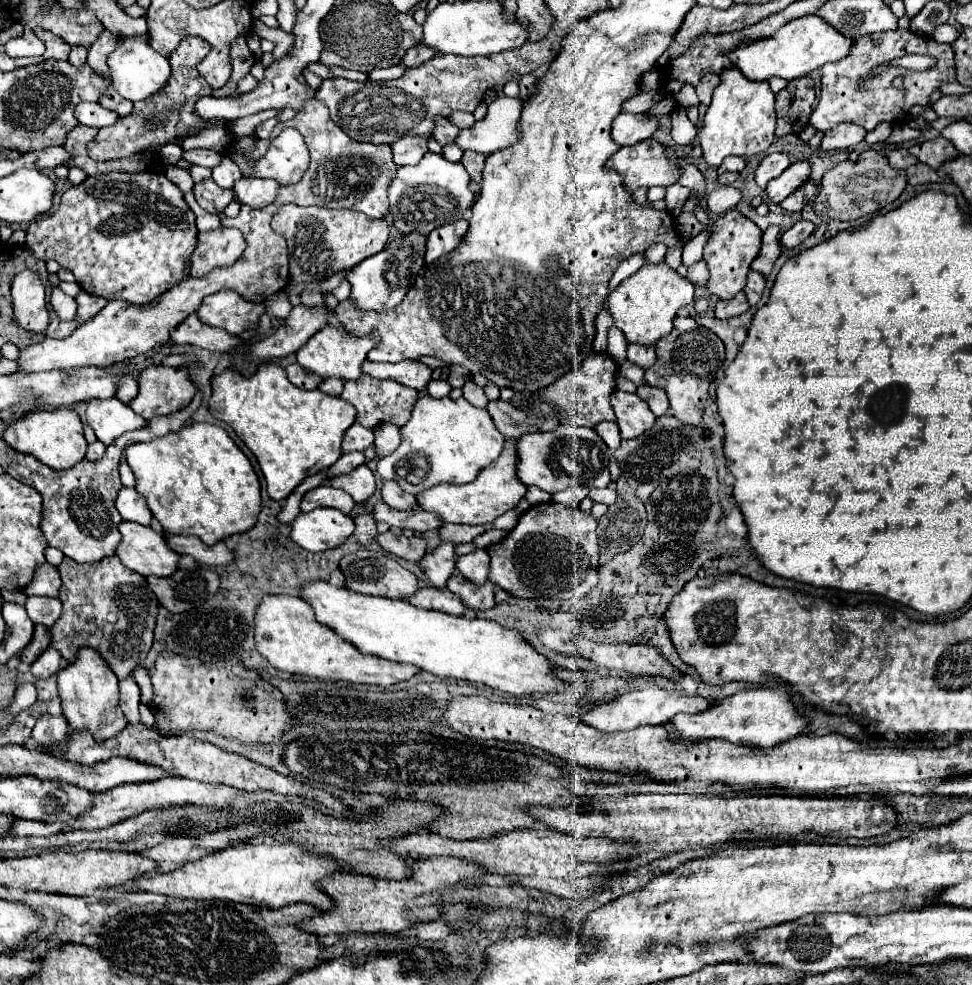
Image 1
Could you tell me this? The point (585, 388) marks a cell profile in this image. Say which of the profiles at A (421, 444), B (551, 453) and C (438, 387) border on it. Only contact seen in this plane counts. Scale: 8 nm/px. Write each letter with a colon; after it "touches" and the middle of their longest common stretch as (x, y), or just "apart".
A: touches (493, 423)
B: touches (555, 428)
C: apart

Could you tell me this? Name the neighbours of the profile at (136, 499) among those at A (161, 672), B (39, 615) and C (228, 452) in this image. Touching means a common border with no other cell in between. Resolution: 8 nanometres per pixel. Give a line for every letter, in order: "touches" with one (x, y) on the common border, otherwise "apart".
A: apart
B: apart
C: touches (145, 500)

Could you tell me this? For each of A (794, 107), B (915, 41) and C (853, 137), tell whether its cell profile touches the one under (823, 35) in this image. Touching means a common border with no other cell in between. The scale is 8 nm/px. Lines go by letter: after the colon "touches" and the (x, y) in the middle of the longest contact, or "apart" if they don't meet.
A: touches (799, 77)
B: touches (840, 58)
C: apart

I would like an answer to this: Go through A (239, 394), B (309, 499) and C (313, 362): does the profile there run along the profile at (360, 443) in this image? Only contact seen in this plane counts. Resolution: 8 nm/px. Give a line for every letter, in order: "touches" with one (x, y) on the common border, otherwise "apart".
A: touches (343, 435)
B: apart
C: apart

